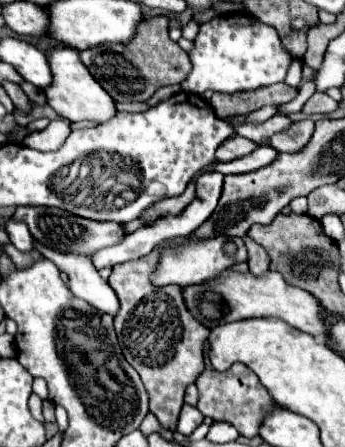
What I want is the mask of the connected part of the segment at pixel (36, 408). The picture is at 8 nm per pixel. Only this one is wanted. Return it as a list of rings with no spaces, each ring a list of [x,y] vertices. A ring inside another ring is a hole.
[[[34,392],[30,394],[30,400],[28,400],[28,408],[30,408],[30,412],[32,412],[32,416],[36,418],[36,420],[40,420],[40,422],[44,422],[44,418],[42,418],[42,398],[40,396],[36,396]]]

